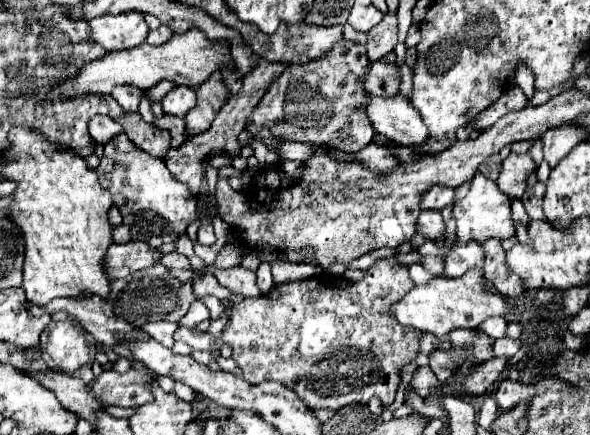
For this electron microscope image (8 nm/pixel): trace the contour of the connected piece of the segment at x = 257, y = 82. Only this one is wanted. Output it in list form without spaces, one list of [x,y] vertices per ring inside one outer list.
[[[260,58],[258,66],[256,66],[250,74],[244,76],[244,86],[242,86],[242,90],[240,90],[236,96],[228,98],[228,102],[220,108],[220,112],[216,114],[210,130],[206,130],[206,132],[202,132],[202,134],[198,134],[198,136],[188,138],[188,140],[186,140],[182,146],[178,146],[178,148],[172,148],[172,152],[166,156],[164,162],[166,162],[168,170],[172,172],[172,176],[174,176],[176,180],[184,182],[184,184],[190,188],[190,192],[194,192],[194,194],[200,192],[202,182],[204,182],[204,164],[202,164],[202,160],[206,160],[210,154],[240,156],[242,148],[238,143],[238,136],[240,136],[240,132],[242,132],[244,126],[246,126],[246,118],[248,118],[250,112],[256,108],[256,104],[260,102],[260,98],[264,96],[264,92],[268,90],[268,86],[284,72],[284,68],[286,68],[286,64],[276,64],[276,62],[268,62],[268,60],[262,60],[262,58]]]

